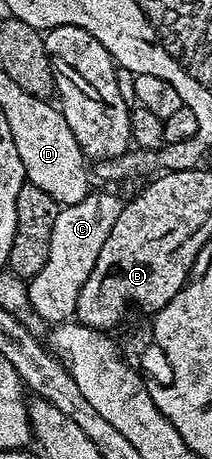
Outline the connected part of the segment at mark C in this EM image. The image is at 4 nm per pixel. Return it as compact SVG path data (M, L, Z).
M104 191L90 192L80 203L63 206L54 221L50 255L38 275L29 280L29 299L33 309L46 322L59 324L75 316L78 293L97 263L98 254L121 214L123 200Z

